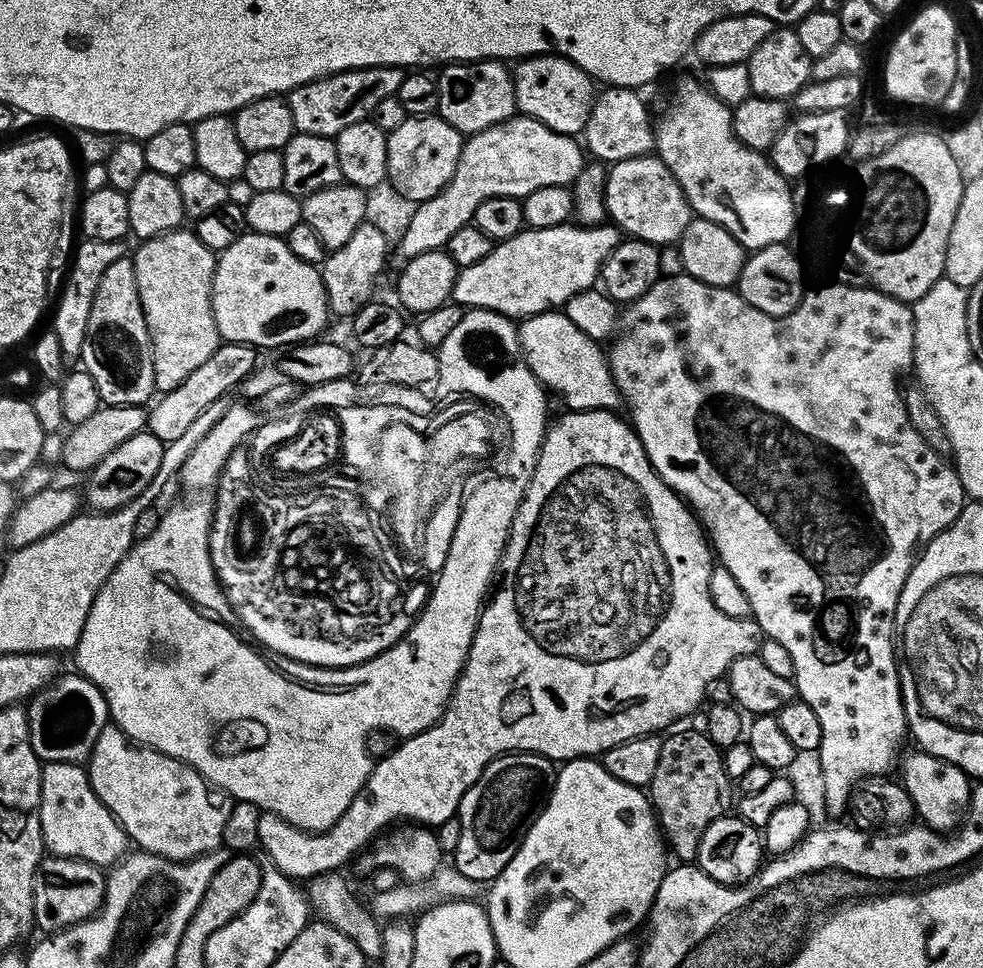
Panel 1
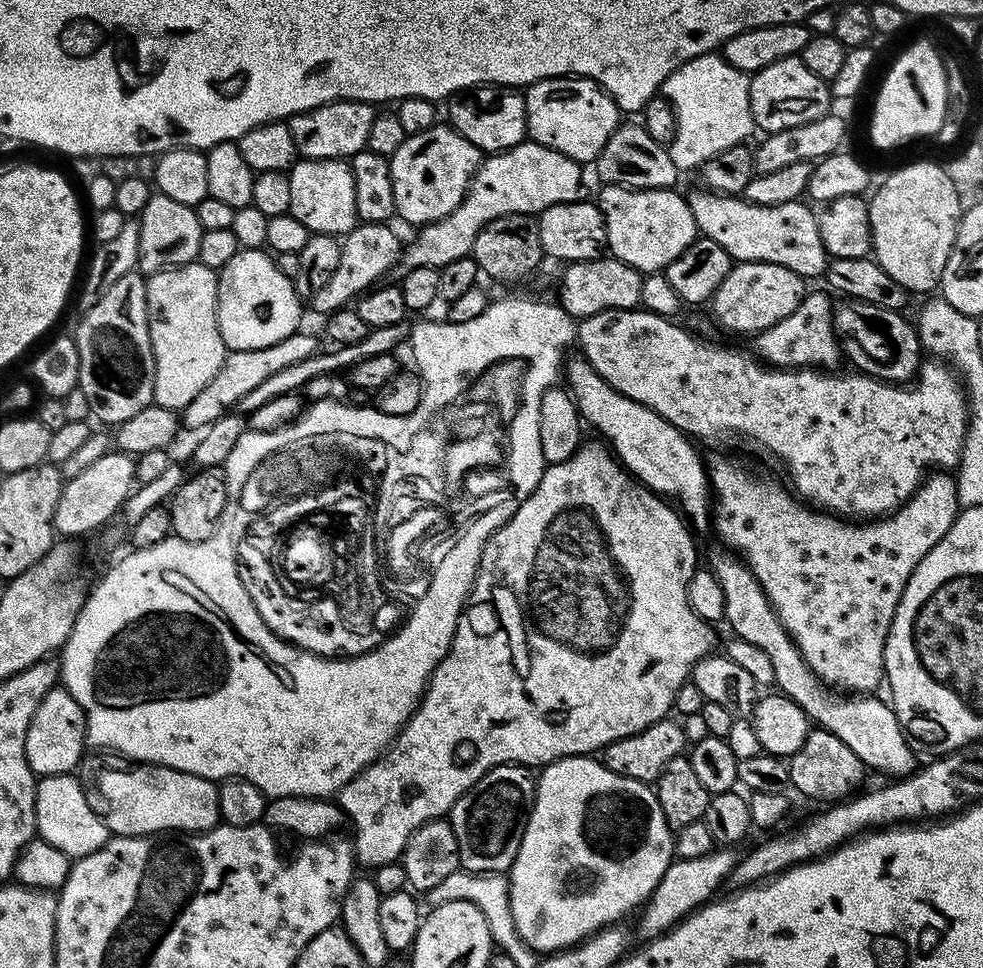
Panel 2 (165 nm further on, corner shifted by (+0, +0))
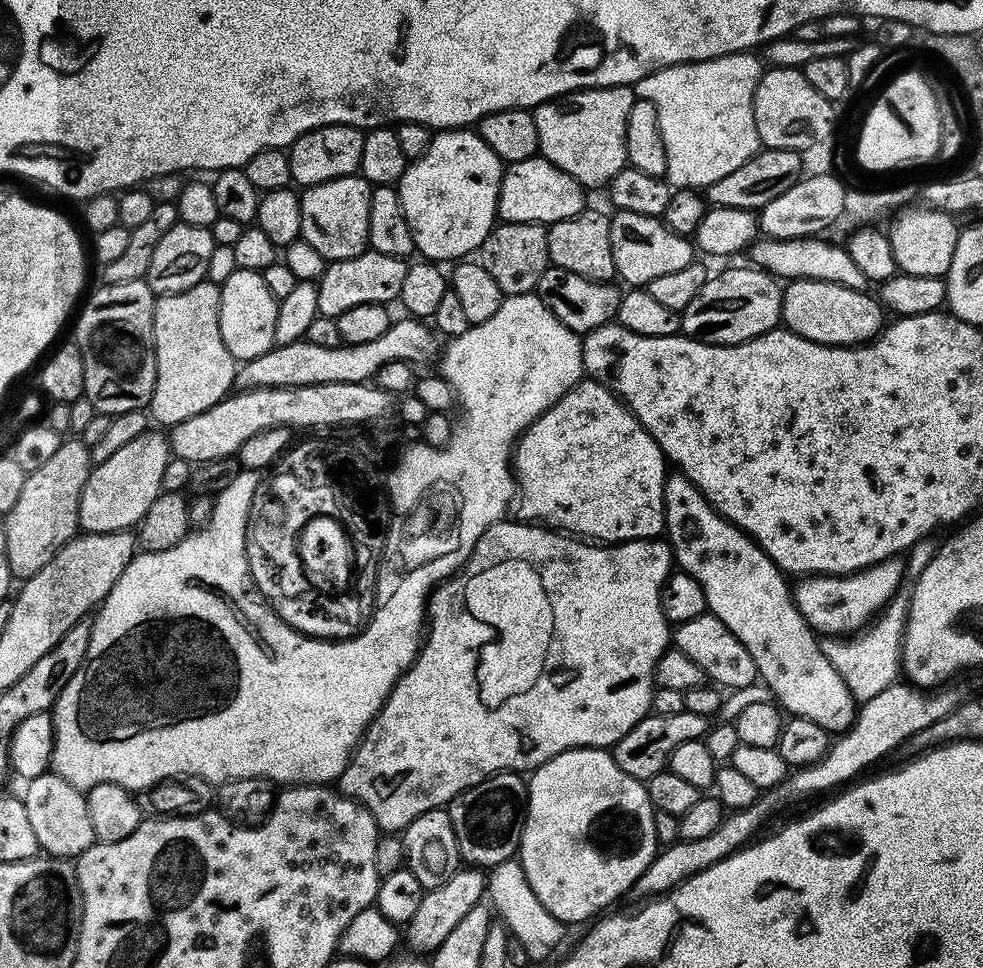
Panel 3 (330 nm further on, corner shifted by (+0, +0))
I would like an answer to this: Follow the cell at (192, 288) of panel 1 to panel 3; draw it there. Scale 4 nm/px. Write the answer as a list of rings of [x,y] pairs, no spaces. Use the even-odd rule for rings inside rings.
[[[201,282],[190,290],[161,295],[154,306],[152,337],[156,347],[156,385],[150,405],[150,416],[165,426],[186,422],[202,410],[210,410],[219,400],[233,391],[238,371],[238,361],[226,350],[220,333],[220,285]]]

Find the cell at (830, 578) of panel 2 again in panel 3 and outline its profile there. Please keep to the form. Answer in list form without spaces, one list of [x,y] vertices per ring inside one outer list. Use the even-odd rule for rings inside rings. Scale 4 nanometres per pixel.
[[[903,559],[884,560],[850,576],[805,576],[794,584],[796,608],[806,618],[813,632],[828,638],[847,638],[868,627],[877,614],[884,611],[900,583],[906,577]]]

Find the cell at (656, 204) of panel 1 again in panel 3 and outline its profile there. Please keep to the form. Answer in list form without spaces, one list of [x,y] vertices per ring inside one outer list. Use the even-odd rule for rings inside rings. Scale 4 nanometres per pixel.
[[[617,211],[611,217],[610,246],[614,254],[614,266],[616,276],[625,280],[628,286],[647,286],[659,278],[661,274],[671,274],[673,270],[682,270],[685,266],[694,263],[694,244],[687,235],[680,235],[667,227],[659,216],[647,216],[646,214],[628,213]]]

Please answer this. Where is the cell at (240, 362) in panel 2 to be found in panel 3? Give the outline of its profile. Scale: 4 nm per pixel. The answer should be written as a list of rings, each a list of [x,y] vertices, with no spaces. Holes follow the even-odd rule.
[[[403,319],[393,322],[390,330],[386,330],[386,334],[380,335],[376,341],[365,344],[341,343],[339,348],[331,348],[330,346],[314,346],[314,342],[306,339],[293,344],[276,344],[266,354],[245,360],[239,365],[235,387],[247,390],[250,388],[302,388],[306,384],[362,384],[371,381],[384,363],[405,360],[418,366],[418,364],[426,363],[427,360],[434,359],[433,361],[435,361],[438,356],[437,333],[427,323],[421,322],[419,319]]]

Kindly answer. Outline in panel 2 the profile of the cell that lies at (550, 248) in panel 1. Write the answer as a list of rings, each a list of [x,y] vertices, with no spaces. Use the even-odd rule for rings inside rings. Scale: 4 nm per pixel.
[[[404,321],[395,323],[391,326],[384,326],[371,329],[366,338],[356,344],[341,345],[332,348],[330,352],[317,352],[308,359],[303,359],[302,362],[295,363],[294,366],[288,366],[277,374],[272,374],[270,378],[262,382],[257,388],[250,390],[249,393],[241,397],[236,403],[235,411],[243,416],[246,416],[254,410],[264,406],[264,404],[280,395],[295,393],[297,390],[303,389],[308,381],[319,375],[333,375],[337,371],[351,368],[360,361],[366,361],[370,357],[376,357],[378,354],[392,352],[396,345],[402,340],[407,341],[411,335],[411,325]],[[324,352],[324,353],[323,353]]]

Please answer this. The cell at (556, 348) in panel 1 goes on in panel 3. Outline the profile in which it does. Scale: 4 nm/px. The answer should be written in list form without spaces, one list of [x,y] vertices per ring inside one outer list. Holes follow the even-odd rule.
[[[679,474],[669,475],[664,482],[664,527],[667,543],[672,545],[675,567],[690,574],[698,586],[702,586],[708,611],[722,618],[722,622],[730,626],[730,634],[734,634],[734,638],[738,638],[738,642],[750,650],[756,675],[773,692],[771,695],[775,703],[785,713],[814,722],[830,734],[847,732],[856,717],[858,701],[846,682],[842,682],[842,674],[838,674],[830,658],[826,658],[817,633],[813,632],[806,618],[802,618],[796,608],[793,589],[784,581],[787,579],[780,567],[756,545],[751,536],[716,512],[712,503],[694,486],[694,482],[690,482],[690,478]]]

